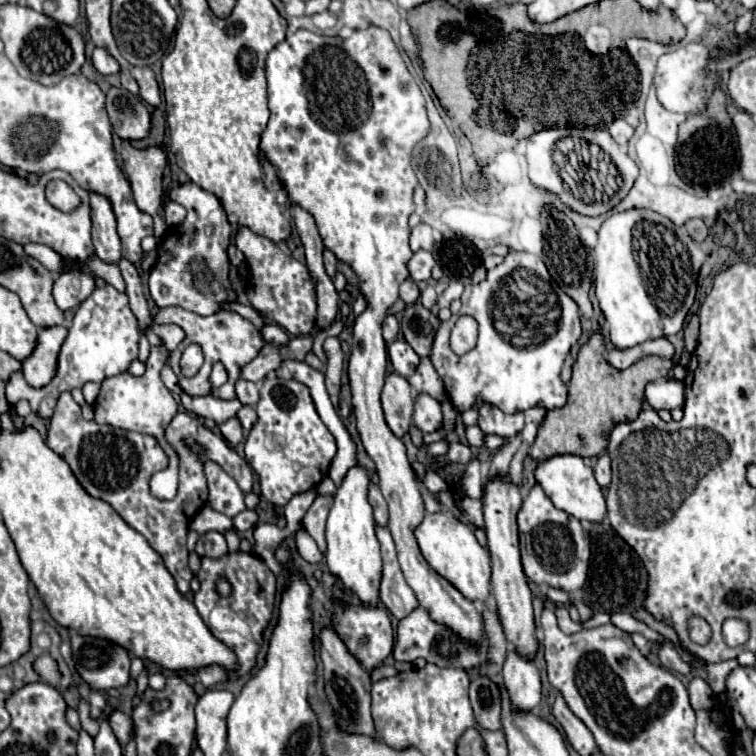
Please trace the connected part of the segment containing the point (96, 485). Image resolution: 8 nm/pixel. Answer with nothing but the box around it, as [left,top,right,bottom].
[47,392,253,594]

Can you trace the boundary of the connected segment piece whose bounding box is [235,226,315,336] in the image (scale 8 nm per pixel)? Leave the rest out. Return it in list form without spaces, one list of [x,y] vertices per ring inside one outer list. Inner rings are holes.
[[[239,228],[235,234],[237,248],[245,254],[251,286],[247,298],[251,306],[271,324],[285,328],[291,336],[309,336],[315,332],[315,286],[305,264],[281,252],[271,240],[253,234],[249,228]]]

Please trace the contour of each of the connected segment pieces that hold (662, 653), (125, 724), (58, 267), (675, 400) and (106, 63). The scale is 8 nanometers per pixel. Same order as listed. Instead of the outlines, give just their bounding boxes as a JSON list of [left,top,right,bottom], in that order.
[[657,644,691,674],[107,710,133,744],[23,242,69,272],[645,378,683,410],[91,48,119,76]]

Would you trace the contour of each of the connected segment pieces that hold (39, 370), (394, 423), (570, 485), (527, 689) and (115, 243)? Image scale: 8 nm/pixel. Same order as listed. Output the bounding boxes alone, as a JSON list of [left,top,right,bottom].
[[23,326,67,388],[381,372,413,438],[533,454,605,522],[503,648,541,710],[89,192,122,264]]

